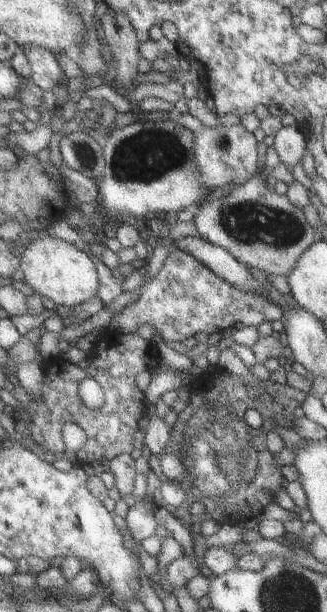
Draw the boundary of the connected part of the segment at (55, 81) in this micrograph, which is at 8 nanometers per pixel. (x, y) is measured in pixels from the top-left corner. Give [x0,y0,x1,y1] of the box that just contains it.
[22,46,64,93]

